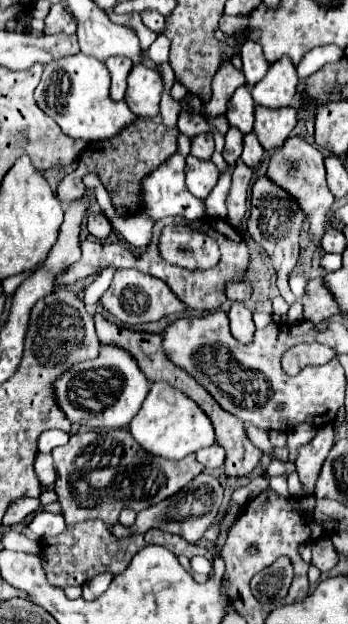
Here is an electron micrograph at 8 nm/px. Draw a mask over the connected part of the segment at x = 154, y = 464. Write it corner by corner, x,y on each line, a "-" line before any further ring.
127,429
75,433
67,445
55,447
51,453
57,471
55,493
59,495
67,527
97,517
107,525
117,523
121,509
147,509
175,495
175,491
181,491
195,475
205,471
195,455
187,455
181,461
167,461
143,451

